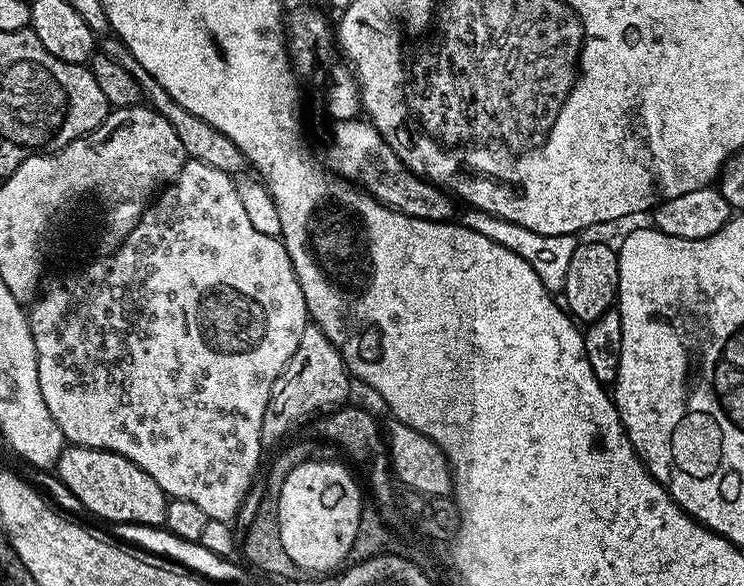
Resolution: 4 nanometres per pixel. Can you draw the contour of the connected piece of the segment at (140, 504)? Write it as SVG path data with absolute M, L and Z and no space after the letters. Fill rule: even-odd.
M68 446L60 455L54 472L63 484L70 486L70 494L74 494L74 498L78 498L78 502L82 502L86 510L113 525L163 525L169 497L165 496L158 482L150 478L150 474L118 454L105 452L103 448Z

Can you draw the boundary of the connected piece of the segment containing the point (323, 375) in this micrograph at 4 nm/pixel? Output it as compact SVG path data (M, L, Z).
M308 323L302 330L302 342L298 342L298 350L286 362L282 374L274 382L272 393L266 406L266 414L262 418L261 445L279 445L283 436L291 437L295 428L307 425L317 416L324 416L335 408L345 407L348 400L348 380L350 373L344 365L342 354L322 334L317 324Z

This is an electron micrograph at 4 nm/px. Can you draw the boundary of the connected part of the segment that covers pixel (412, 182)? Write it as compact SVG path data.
M367 119L338 120L331 126L332 133L328 136L328 149L325 150L323 159L327 167L336 175L355 182L387 208L393 208L407 216L445 222L453 219L453 197L443 188L438 188L429 180L424 180L412 173L396 157L396 152L390 150L390 146L384 141L384 135Z

